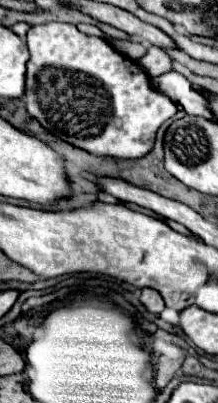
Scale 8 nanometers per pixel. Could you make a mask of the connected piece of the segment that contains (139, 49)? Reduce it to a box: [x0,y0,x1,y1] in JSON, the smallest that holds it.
[115,40,147,60]

